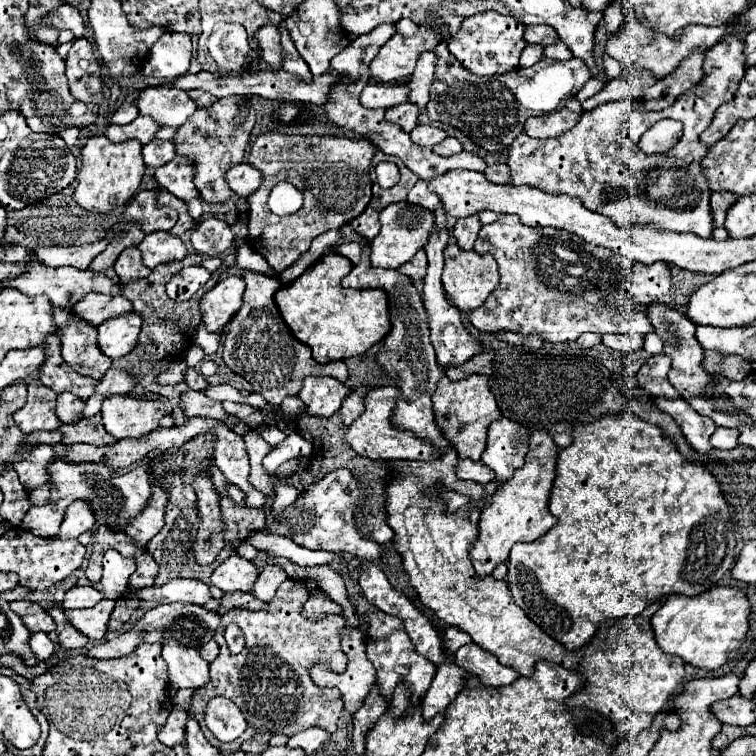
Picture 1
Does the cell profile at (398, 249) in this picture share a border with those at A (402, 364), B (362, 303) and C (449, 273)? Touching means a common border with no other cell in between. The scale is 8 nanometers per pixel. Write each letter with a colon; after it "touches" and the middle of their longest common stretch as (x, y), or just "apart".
A: touches (377, 266)
B: apart
C: apart

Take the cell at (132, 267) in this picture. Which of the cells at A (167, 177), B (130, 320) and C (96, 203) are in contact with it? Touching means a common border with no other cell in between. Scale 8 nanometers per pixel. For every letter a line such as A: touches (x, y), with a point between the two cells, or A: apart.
A: apart
B: apart
C: apart

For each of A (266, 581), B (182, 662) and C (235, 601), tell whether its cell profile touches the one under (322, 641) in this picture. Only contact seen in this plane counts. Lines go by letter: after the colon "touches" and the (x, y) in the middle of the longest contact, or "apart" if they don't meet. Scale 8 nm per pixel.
A: touches (277, 589)
B: touches (209, 678)
C: touches (246, 608)

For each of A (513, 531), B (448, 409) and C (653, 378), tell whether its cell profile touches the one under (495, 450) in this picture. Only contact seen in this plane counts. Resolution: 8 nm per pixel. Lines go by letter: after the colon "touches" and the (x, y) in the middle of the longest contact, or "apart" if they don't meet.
A: touches (524, 460)
B: touches (486, 437)
C: apart

